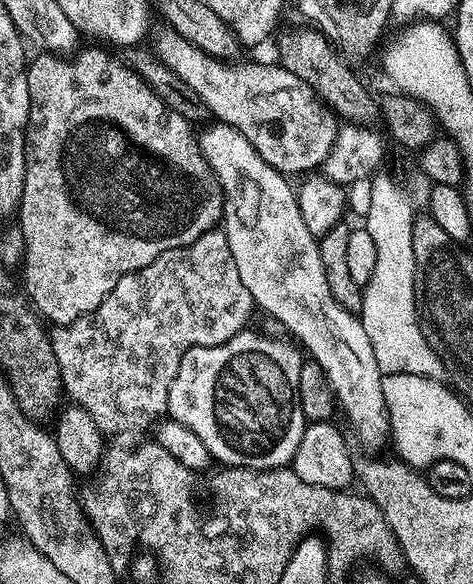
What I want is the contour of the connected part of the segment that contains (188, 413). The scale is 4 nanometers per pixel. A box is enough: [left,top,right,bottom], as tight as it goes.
[167,329,307,471]

